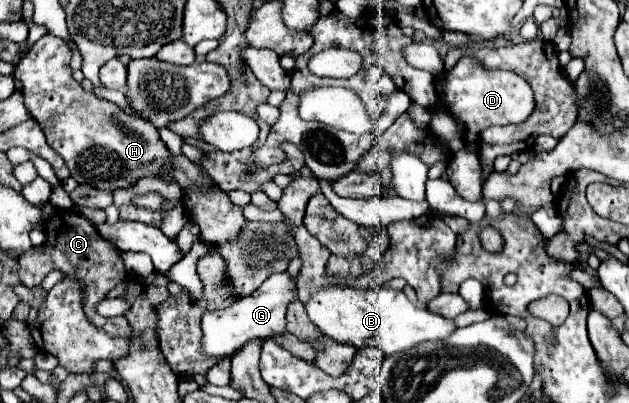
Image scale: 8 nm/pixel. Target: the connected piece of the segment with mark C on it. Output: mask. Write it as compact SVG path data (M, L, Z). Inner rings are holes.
M57 210L55 216L47 222L47 240L41 252L31 250L25 256L19 258L19 276L21 282L25 286L35 286L39 284L51 270L59 270L63 274L71 274L77 276L87 290L85 296L85 310L87 316L91 318L91 322L97 328L103 328L105 332L113 334L113 336L121 336L121 338L129 338L131 336L131 326L125 318L103 318L97 314L97 302L107 298L107 292L111 288L115 288L127 274L125 264L121 260L121 254L115 246L111 246L107 240L103 240L97 232L97 228L85 220L79 214L71 214L67 210Z

